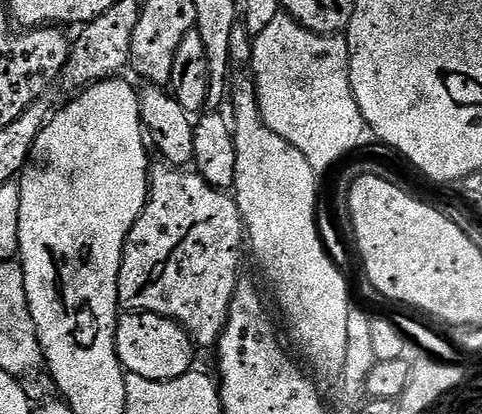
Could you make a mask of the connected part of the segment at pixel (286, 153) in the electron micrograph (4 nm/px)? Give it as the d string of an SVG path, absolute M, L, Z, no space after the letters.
M235 75L228 92L229 107L234 107L232 127L236 142L236 178L232 195L242 215L246 228L248 248L254 251L256 259L262 263L262 272L274 287L274 296L302 347L308 363L314 367L313 375L319 381L343 379L348 358L348 314L352 307L347 277L332 262L332 258L322 245L318 233L318 194L320 191L319 173L308 166L308 158L296 150L280 134L272 134L260 114L258 88L249 75Z

